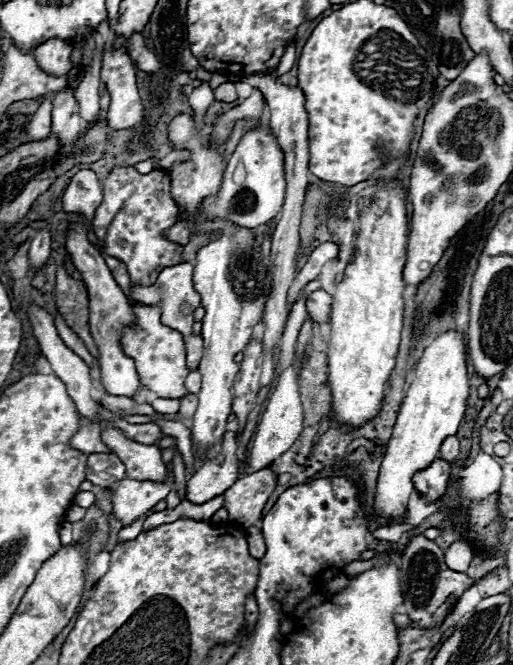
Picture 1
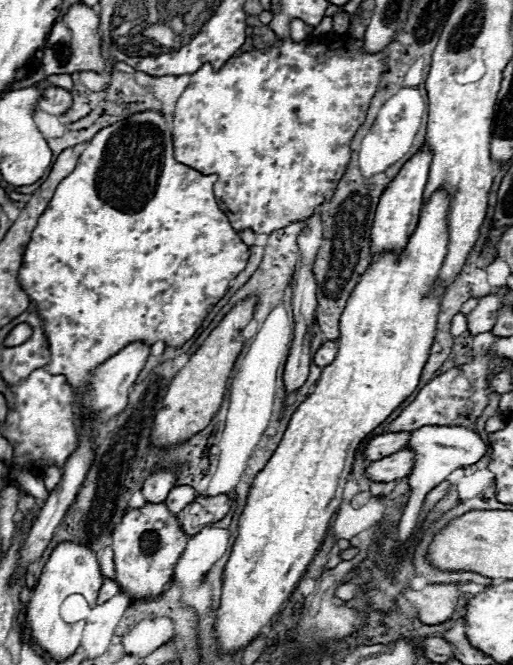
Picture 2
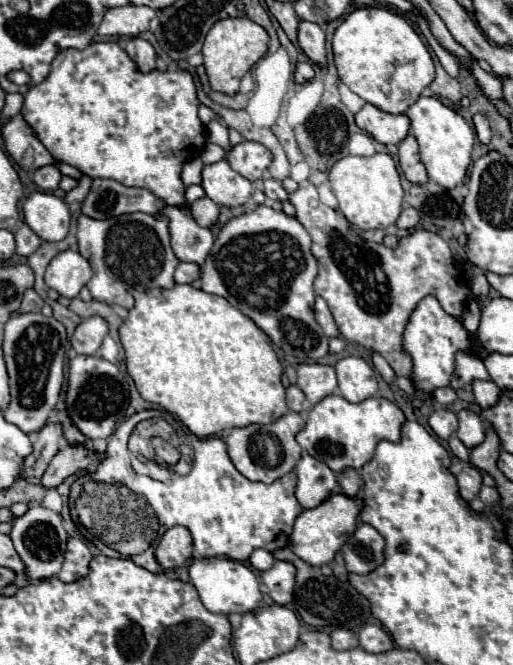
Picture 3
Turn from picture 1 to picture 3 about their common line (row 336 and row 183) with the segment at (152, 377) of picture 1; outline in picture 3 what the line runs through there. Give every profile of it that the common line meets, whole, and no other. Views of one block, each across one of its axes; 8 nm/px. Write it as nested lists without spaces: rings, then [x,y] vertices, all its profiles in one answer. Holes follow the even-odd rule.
[[[94,42],[90,46],[86,46],[84,50],[62,50],[54,60],[52,60],[52,70],[48,74],[48,78],[30,88],[28,94],[24,96],[24,106],[22,106],[22,114],[26,118],[26,122],[34,128],[36,136],[40,138],[40,142],[46,146],[46,150],[60,162],[66,162],[70,166],[76,166],[82,174],[90,176],[90,178],[112,178],[124,186],[136,186],[136,188],[146,188],[152,194],[156,194],[158,198],[162,198],[166,204],[170,206],[184,206],[184,184],[180,180],[180,172],[182,172],[182,164],[190,158],[196,158],[204,144],[206,144],[206,136],[204,136],[204,126],[198,118],[198,98],[196,98],[196,86],[192,76],[186,70],[174,70],[174,72],[158,72],[152,70],[148,74],[142,74],[136,70],[134,62],[128,58],[128,54],[116,44],[116,42]]]

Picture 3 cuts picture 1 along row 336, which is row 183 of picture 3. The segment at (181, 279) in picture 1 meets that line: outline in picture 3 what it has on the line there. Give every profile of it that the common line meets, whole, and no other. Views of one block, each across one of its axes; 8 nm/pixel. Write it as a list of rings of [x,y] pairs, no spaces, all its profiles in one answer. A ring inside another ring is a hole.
[[[194,158],[188,160],[182,168],[182,182],[184,186],[192,186],[192,184],[202,184],[202,160]]]

